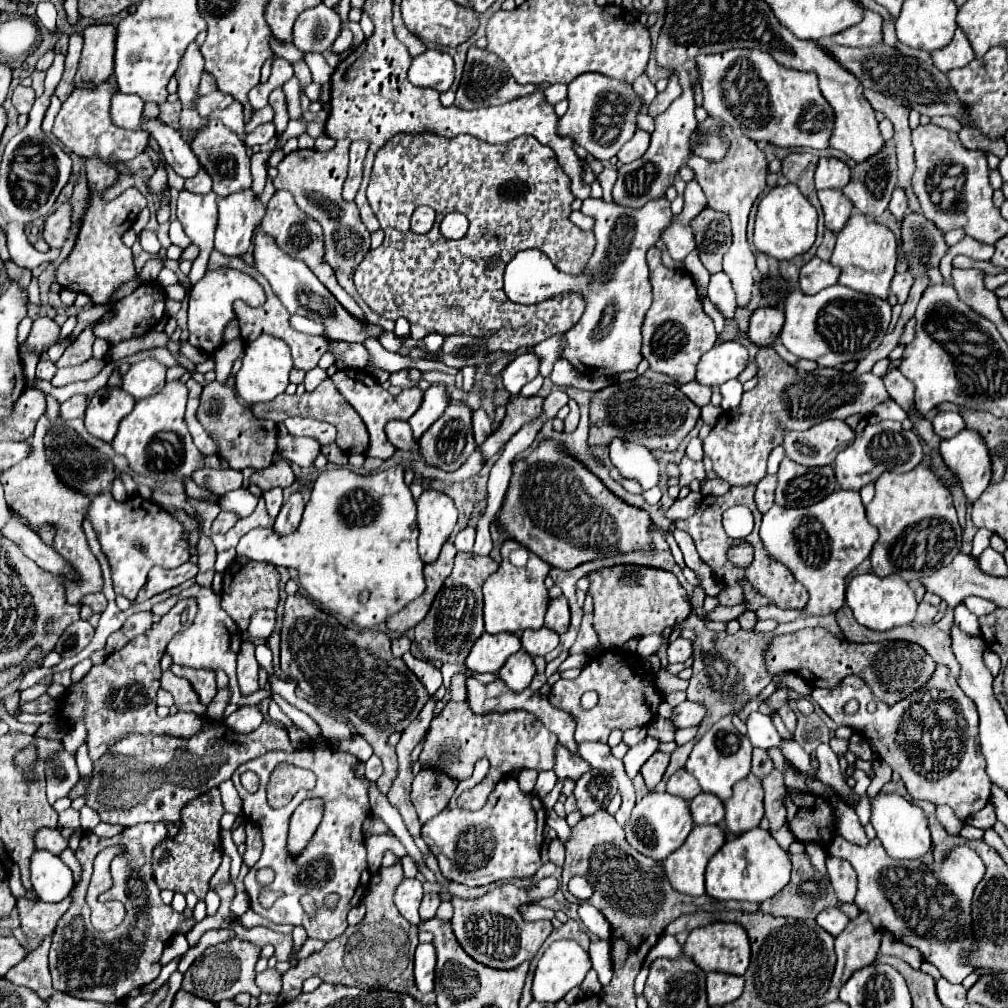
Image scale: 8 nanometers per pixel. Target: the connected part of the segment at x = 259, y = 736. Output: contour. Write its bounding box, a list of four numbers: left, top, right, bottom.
[71,672,293,826]

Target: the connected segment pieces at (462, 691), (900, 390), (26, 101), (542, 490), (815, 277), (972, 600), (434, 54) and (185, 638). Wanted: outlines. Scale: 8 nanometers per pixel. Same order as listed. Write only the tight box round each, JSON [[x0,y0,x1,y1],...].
[[451,674,467,702],[883,370,915,416],[11,84,35,114],[499,440,653,570],[799,258,839,294],[963,596,997,616],[409,50,453,92],[151,584,272,706]]

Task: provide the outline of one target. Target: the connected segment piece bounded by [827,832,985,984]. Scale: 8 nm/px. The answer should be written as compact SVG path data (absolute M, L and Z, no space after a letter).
M835 832L835 840L827 844L827 854L847 860L857 872L855 904L859 910L869 912L877 930L887 930L895 940L917 948L951 984L961 984L975 972L975 966L961 956L963 950L975 952L975 942L971 940L971 900L975 886L985 874L983 860L971 848L951 848L941 864L925 864L925 872L921 860L893 860L887 856L879 838L861 848Z

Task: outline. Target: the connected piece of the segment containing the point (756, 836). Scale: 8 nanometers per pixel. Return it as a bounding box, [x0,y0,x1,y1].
[705,828,789,902]

